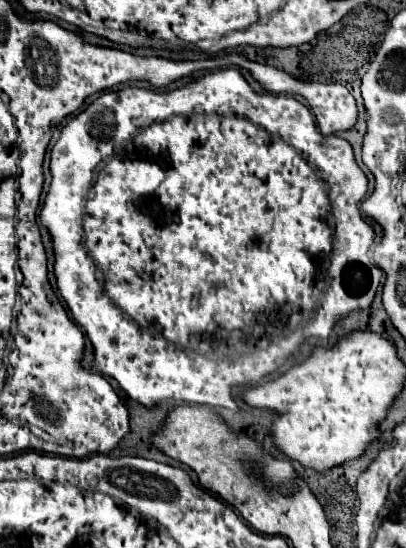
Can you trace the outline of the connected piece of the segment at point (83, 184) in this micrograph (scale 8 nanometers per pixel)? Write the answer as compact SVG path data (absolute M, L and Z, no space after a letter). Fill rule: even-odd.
M226 68L226 70L210 72L210 74L206 74L206 76L198 78L198 80L192 80L192 82L180 86L180 88L170 90L168 94L166 94L166 92L154 92L154 90L150 90L150 88L136 88L136 86L132 86L132 88L122 88L122 90L112 90L112 92L104 92L104 94L100 94L100 98L96 98L96 100L94 100L84 112L80 112L78 116L74 116L74 118L62 128L60 138L58 138L58 142L56 142L54 148L52 148L50 174L52 174L52 182L50 182L50 190L48 190L48 194L46 194L46 200L44 200L44 206L42 206L42 212L40 212L40 222L42 222L42 226L48 230L48 234L50 234L50 238L52 238L52 246L54 246L54 276L56 276L58 292L60 292L60 296L64 298L66 306L70 308L72 318L76 320L76 324L82 326L82 328L86 330L86 336L88 336L88 340L92 342L92 348L94 348L94 368L96 368L100 374L104 374L104 376L112 376L116 382L120 382L120 388L122 388L132 400L140 402L140 404L146 406L146 408L152 408L152 406L156 406L158 402L164 402L164 400L174 400L174 402L186 402L186 404L222 406L222 408L230 408L230 410L234 410L234 412L240 412L242 408L240 408L238 400L234 398L235 388L240 387L242 384L247 386L254 381L256 383L264 376L276 372L285 364L288 358L294 357L298 353L300 346L302 346L307 338L312 336L316 336L316 338L328 338L330 332L332 332L332 328L334 328L334 324L336 324L338 320L346 318L350 312L370 308L372 298L374 298L374 294L376 294L376 288L378 288L378 284L380 284L380 280L382 280L382 270L380 270L376 264L372 264L372 260L368 258L368 254L370 254L370 246L372 246L374 240L376 240L376 232L374 232L374 228L372 228L372 226L362 218L362 214L360 214L360 202L362 202L362 198L364 198L366 192L368 192L368 178L364 176L364 172L362 172L360 166L356 164L350 142L344 140L342 136L336 136L336 134L324 136L324 134L318 130L318 126L316 126L316 122L314 122L314 118L312 118L312 112L310 112L302 102L298 102L296 98L292 98L292 96L258 94L258 92L254 92L252 86L246 82L246 78L240 74L238 68ZM126 140L130 140L130 142L126 144L124 154L113 156L114 148L120 148ZM292 146L298 146L298 150L302 152L302 156L304 156L312 166L316 166L316 168L322 172L328 190L326 190L326 186L322 184L322 180L316 176L314 168L312 168L308 162L304 162L304 158L300 156L300 152L292 150ZM82 214L84 214L84 244L86 244L86 248L84 248L84 244L82 244ZM88 254L90 254L90 258L94 260L94 266L102 272L102 284L104 284L104 288L102 288L102 284L100 284L98 270L92 266L92 260L88 258ZM174 344L180 346L180 348L188 348L188 350L200 350L202 354L207 354L207 356L202 356L202 354L198 354L198 352L184 352L184 350L176 348Z

